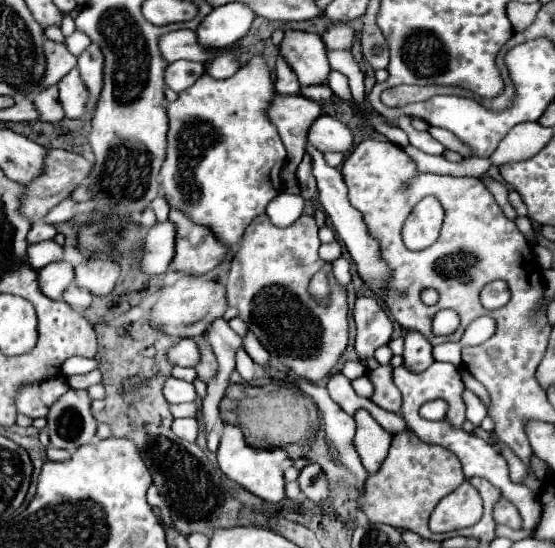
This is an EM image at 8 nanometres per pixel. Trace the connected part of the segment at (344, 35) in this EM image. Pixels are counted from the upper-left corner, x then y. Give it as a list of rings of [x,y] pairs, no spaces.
[[[337,24],[329,26],[329,30],[323,34],[323,42],[331,50],[347,50],[353,44],[355,32],[349,28],[349,24]]]

